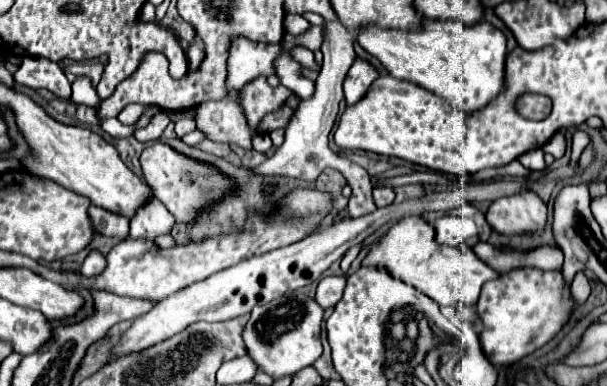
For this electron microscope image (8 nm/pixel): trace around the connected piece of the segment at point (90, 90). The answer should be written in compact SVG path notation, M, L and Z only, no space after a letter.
M79 76L73 82L73 96L71 96L70 100L73 100L75 104L93 106L93 110L99 110L99 106L101 106L101 100L99 100L97 90L95 90L89 76Z

